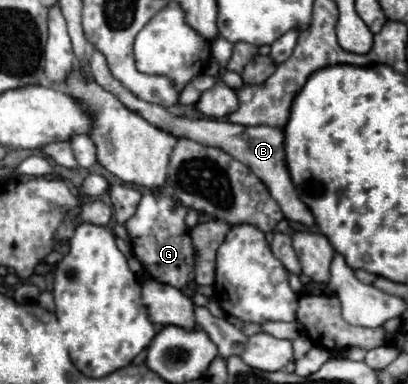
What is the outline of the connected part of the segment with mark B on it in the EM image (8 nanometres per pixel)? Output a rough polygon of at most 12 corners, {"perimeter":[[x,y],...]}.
{"perimeter":[[92,46],[96,84],[174,138],[220,148],[268,186],[284,218],[312,226],[284,164],[284,132],[172,116],[136,98]]}

